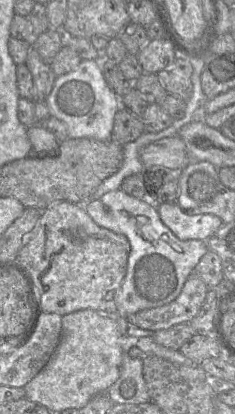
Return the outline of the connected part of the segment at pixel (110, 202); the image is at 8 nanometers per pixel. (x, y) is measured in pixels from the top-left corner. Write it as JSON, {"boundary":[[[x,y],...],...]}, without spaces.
{"boundary":[[[121,189],[110,191],[97,199],[89,199],[84,208],[95,223],[124,235],[130,243],[127,271],[117,303],[116,315],[120,317],[174,301],[195,266],[208,251],[205,240],[177,238],[162,222],[154,202],[133,197]]]}

